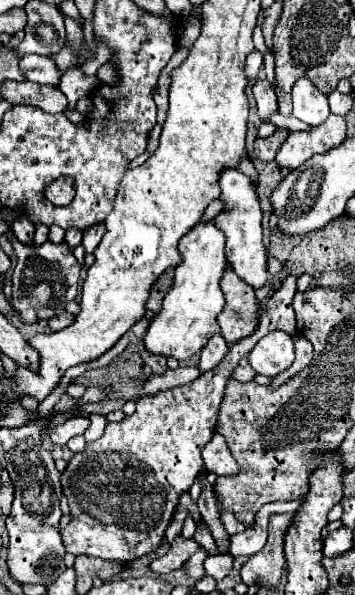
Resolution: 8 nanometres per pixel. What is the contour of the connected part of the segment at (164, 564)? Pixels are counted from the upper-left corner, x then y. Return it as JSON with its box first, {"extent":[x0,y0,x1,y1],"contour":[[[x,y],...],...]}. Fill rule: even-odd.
{"extent":[150,536,202,574],"contour":[[[178,536],[174,542],[172,542],[172,550],[166,554],[166,556],[162,556],[162,558],[158,558],[158,560],[154,560],[154,562],[150,562],[150,570],[154,572],[154,574],[168,574],[168,572],[172,572],[172,570],[178,570],[194,552],[198,552],[202,546],[194,540],[194,538],[182,538],[182,536]]]}

